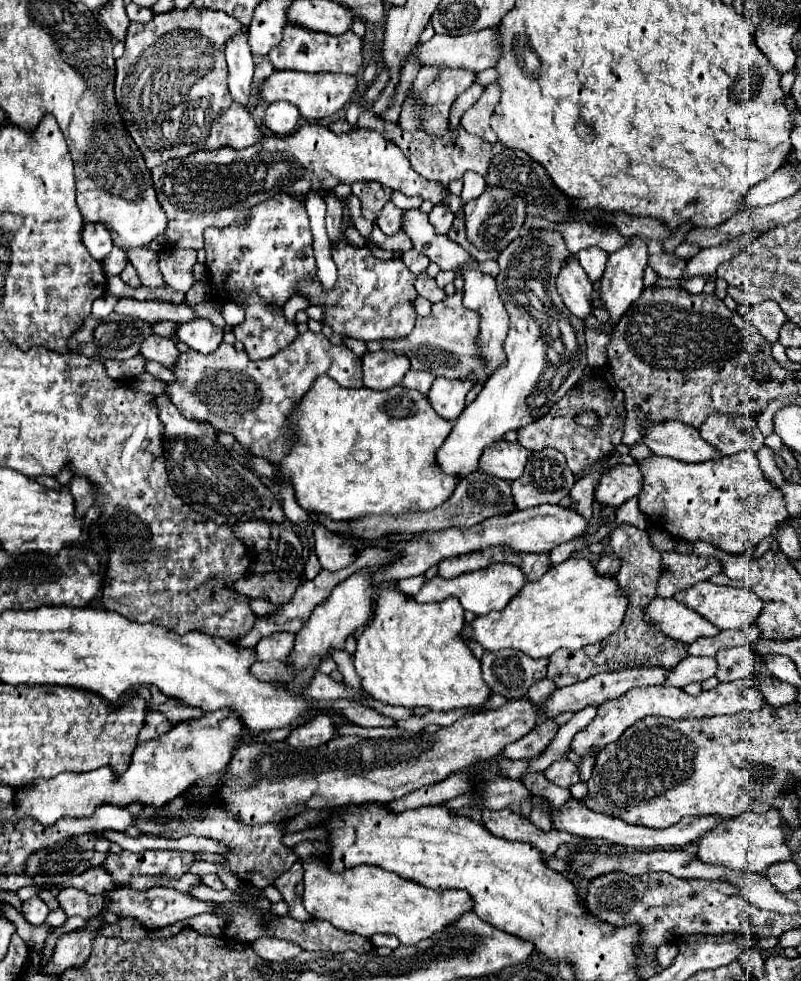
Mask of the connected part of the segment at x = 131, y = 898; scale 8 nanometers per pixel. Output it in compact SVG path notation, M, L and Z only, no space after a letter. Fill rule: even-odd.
M118 888L105 894L105 907L117 916L137 918L141 924L145 924L147 928L163 928L163 926L171 926L179 920L187 920L199 914L219 914L219 906L213 902L203 902L191 894L183 894L179 890L173 888L151 888L147 892L139 892L131 888Z

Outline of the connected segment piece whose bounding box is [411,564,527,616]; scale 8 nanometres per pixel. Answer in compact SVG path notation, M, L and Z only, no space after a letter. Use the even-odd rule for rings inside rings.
M495 564L495 566L485 568L485 570L465 572L465 574L457 576L457 578L451 578L451 580L435 576L435 578L427 580L423 584L423 588L411 598L417 600L417 602L443 602L449 596L457 596L465 610L469 610L469 612L473 612L477 616L483 616L483 614L487 614L491 610L503 610L507 606L507 602L517 594L517 590L523 588L525 582L527 580L523 578L523 572L517 566Z

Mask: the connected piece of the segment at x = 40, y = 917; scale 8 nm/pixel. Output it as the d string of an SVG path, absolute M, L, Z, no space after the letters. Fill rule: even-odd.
M35 896L35 898L29 898L29 900L23 902L21 914L25 916L25 920L27 920L29 924L39 926L39 924L45 922L45 918L47 918L47 914L49 914L49 908L47 908L47 904L45 904L39 896Z

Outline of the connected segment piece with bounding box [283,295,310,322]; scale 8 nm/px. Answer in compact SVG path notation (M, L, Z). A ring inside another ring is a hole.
M301 295L292 296L283 306L285 318L294 322L296 313L304 310L308 305L310 305L310 302L306 297Z

